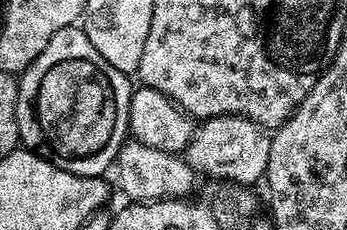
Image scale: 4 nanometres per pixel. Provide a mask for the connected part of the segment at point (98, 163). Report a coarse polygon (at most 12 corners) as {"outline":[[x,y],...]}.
{"outline":[[83,25],[19,75],[20,142],[99,178],[134,89]]}

